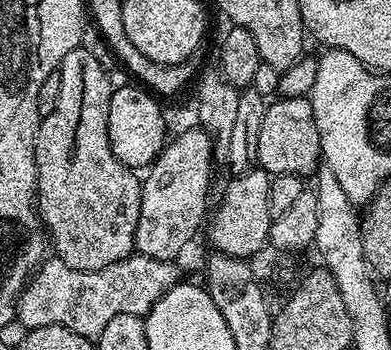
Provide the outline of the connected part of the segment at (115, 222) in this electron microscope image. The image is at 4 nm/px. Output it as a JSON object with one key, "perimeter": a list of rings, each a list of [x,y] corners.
{"perimeter":[[[81,48],[64,56],[60,70],[60,100],[56,100],[56,109],[39,121],[36,136],[38,214],[52,239],[52,250],[58,259],[77,270],[99,270],[135,253],[134,237],[140,220],[142,184],[135,171],[116,160],[108,140],[111,75],[100,66],[92,52]]]}

